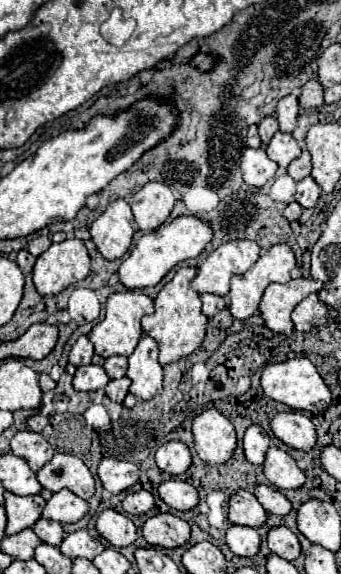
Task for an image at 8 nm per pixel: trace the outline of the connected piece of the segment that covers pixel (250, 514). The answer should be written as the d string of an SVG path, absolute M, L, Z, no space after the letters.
M241 489L229 499L229 521L233 525L261 527L267 521L267 511L251 491Z

